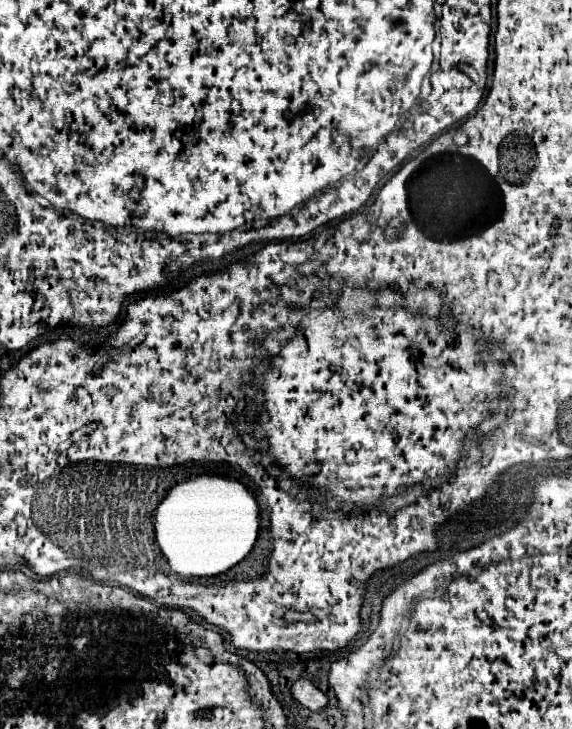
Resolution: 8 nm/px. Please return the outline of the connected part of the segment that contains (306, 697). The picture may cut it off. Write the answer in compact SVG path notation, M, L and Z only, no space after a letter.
M296 680L292 684L292 696L294 700L298 700L302 706L310 708L310 710L322 710L328 704L328 698L322 690L318 690L310 680Z

